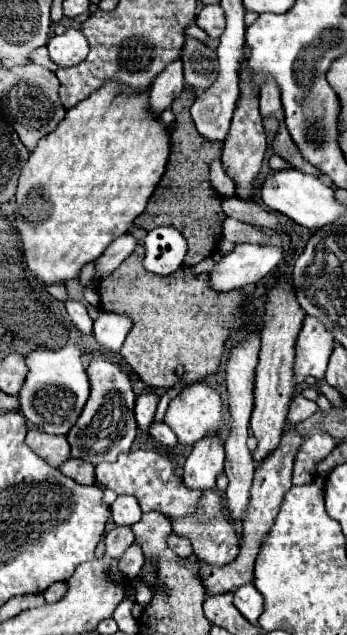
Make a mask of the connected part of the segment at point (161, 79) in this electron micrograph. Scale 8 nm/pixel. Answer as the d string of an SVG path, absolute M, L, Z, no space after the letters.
M175 61L153 81L153 85L149 89L149 111L151 111L151 115L159 117L165 109L169 109L173 99L179 97L183 89L185 89L183 67L181 67L181 61Z

